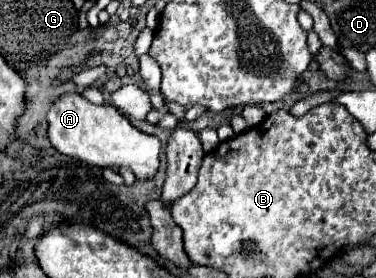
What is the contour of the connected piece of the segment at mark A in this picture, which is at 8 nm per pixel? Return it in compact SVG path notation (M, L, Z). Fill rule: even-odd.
M65 92L47 112L47 136L51 146L91 166L129 166L139 180L149 180L159 170L161 142L157 136L139 132L111 104L93 104L77 92Z

